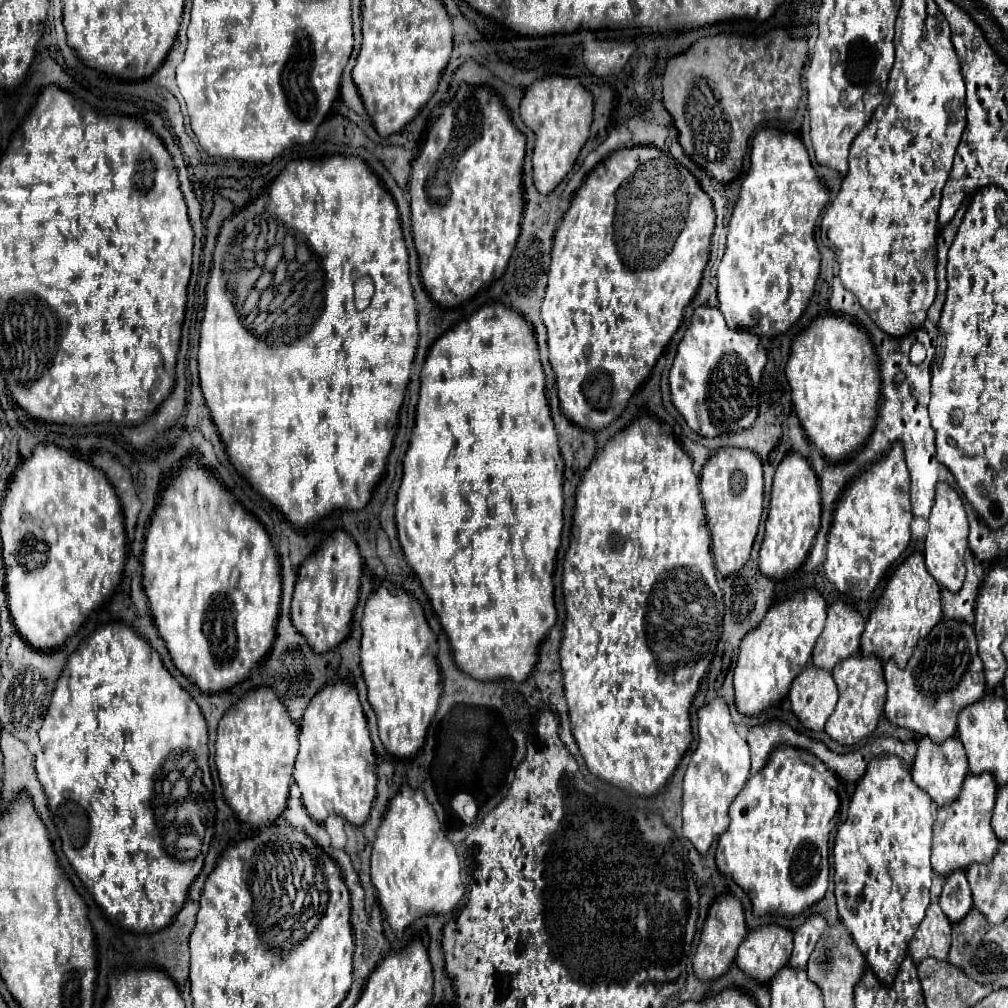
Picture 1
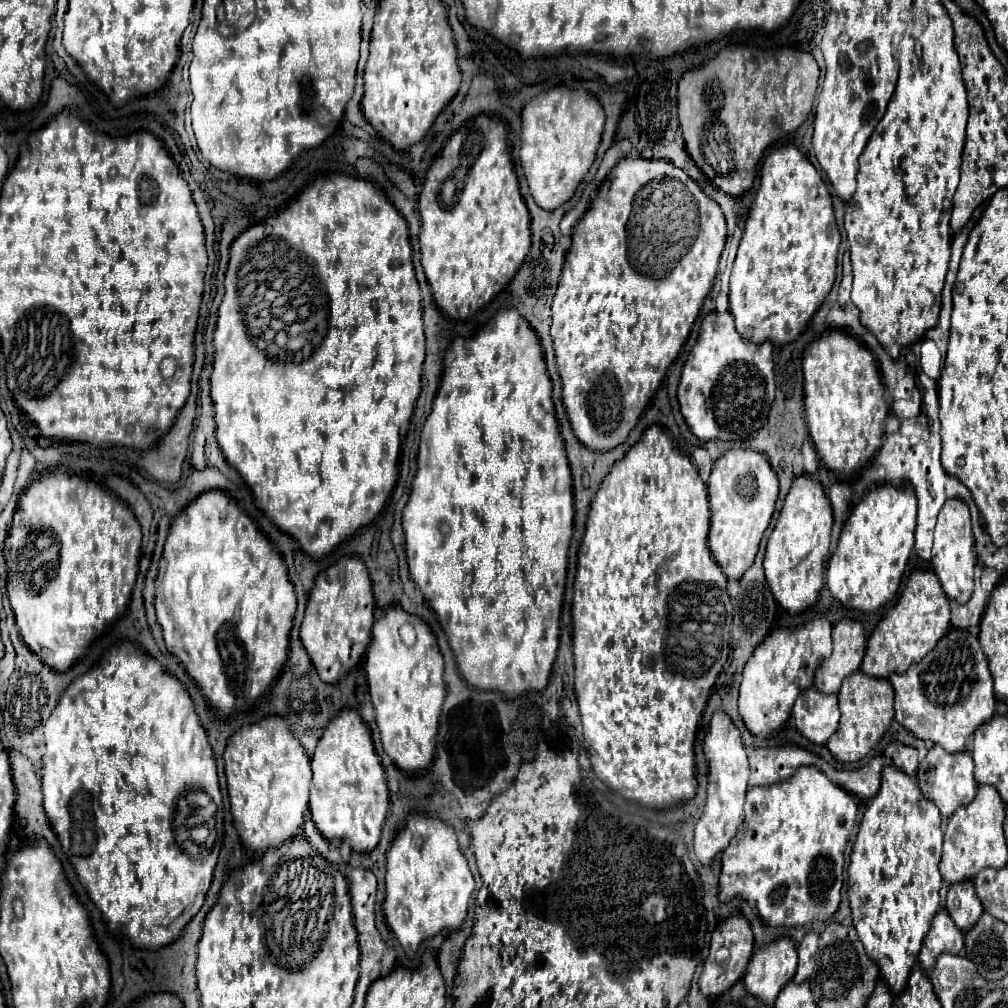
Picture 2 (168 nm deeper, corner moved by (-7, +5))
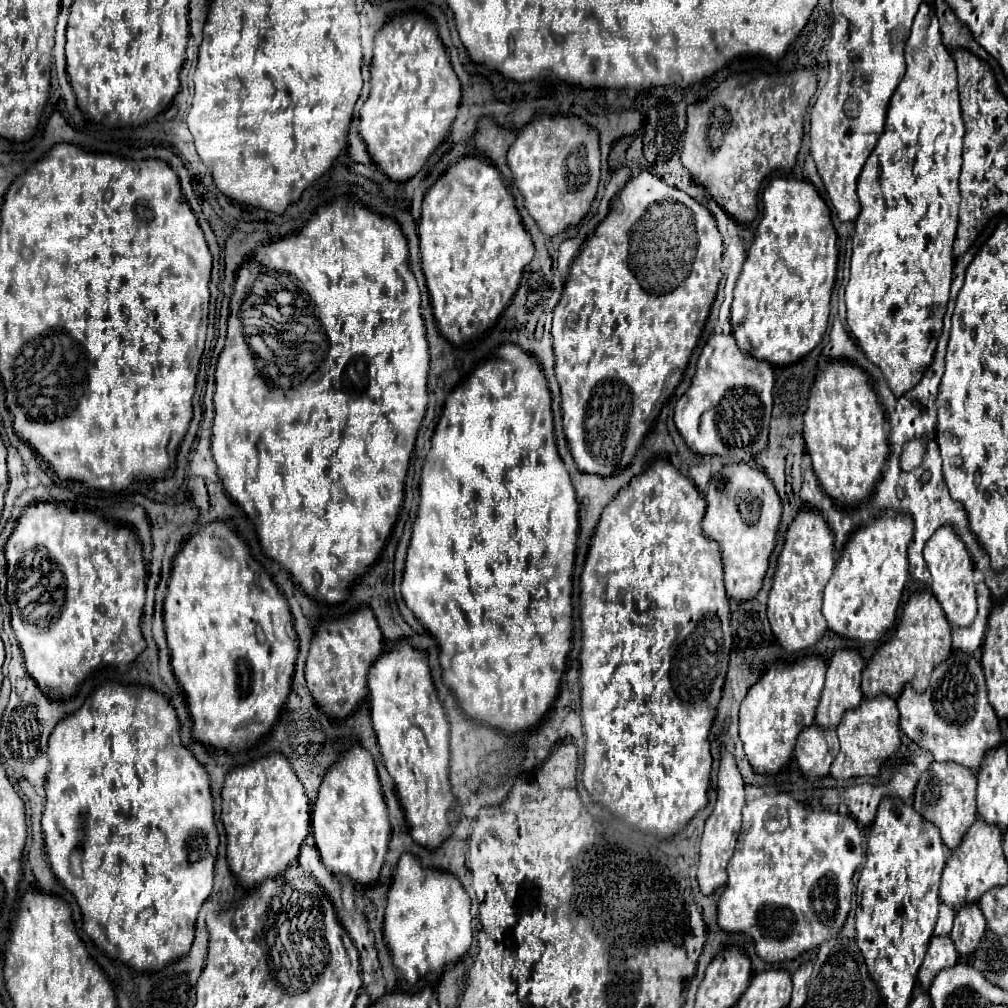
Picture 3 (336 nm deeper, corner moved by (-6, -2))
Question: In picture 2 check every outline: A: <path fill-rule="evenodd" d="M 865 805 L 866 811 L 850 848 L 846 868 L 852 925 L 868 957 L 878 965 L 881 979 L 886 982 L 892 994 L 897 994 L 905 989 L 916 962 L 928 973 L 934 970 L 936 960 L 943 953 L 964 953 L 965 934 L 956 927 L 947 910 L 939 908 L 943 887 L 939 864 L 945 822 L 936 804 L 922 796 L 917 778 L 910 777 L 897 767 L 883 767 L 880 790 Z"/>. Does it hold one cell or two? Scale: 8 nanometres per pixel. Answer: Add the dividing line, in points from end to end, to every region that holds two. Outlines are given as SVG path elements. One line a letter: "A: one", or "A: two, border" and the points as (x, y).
A: two, border (940, 909), (931, 919), (917, 954), (917, 961)

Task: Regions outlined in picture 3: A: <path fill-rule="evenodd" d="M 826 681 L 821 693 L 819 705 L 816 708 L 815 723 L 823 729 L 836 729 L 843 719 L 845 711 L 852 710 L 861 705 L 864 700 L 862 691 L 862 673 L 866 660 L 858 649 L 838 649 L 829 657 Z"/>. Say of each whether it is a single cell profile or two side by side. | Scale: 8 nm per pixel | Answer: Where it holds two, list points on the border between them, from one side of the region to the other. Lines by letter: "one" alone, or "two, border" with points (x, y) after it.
A: one

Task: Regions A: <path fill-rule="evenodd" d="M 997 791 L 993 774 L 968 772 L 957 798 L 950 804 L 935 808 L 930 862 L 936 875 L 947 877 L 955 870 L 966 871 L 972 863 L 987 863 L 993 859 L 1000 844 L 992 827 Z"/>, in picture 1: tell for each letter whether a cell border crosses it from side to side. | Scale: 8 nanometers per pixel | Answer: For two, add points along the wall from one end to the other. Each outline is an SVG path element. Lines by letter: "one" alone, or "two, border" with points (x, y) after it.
A: one

